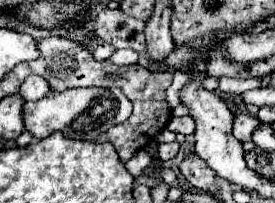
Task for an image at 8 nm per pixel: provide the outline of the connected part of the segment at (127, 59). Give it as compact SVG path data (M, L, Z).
M116 50L112 56L110 56L110 62L122 66L122 64L136 64L138 62L138 52L134 50Z

